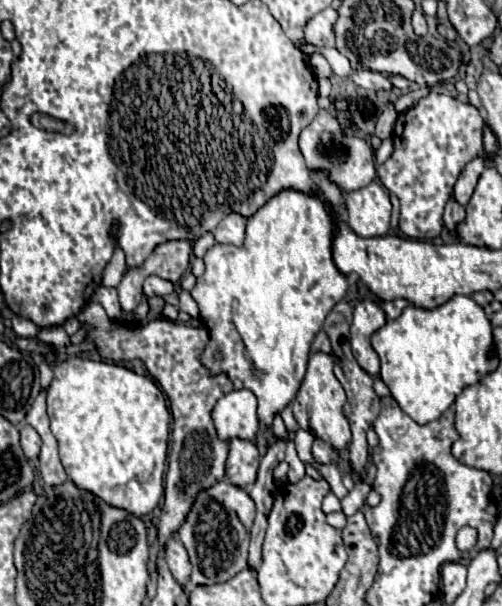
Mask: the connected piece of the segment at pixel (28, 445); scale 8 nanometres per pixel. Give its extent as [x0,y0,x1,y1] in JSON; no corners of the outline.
[21,424,41,460]

